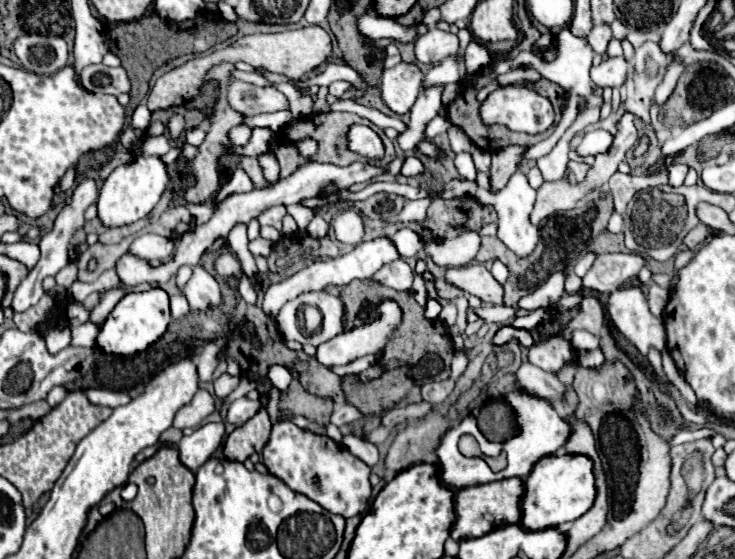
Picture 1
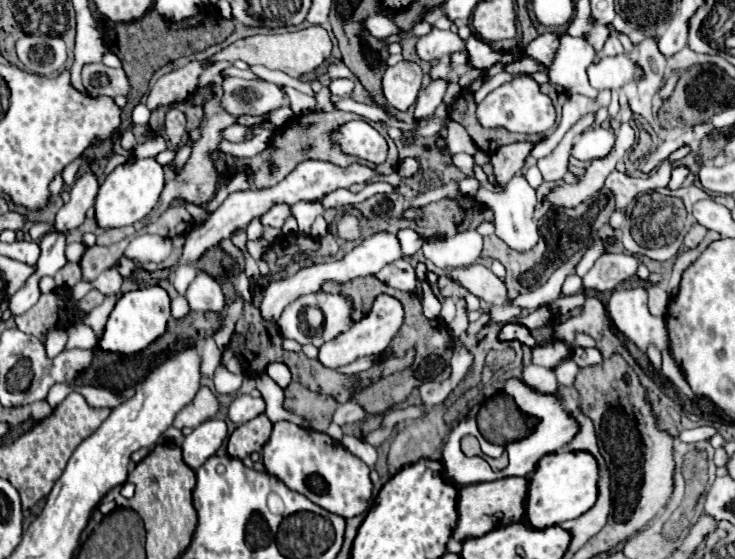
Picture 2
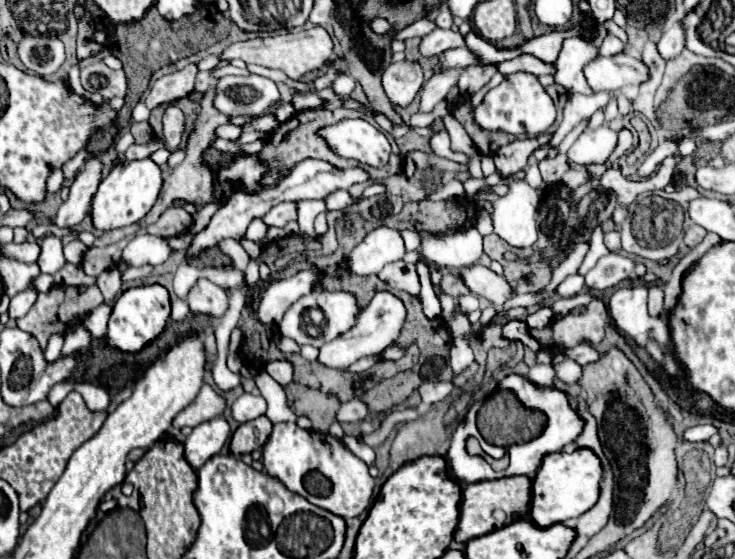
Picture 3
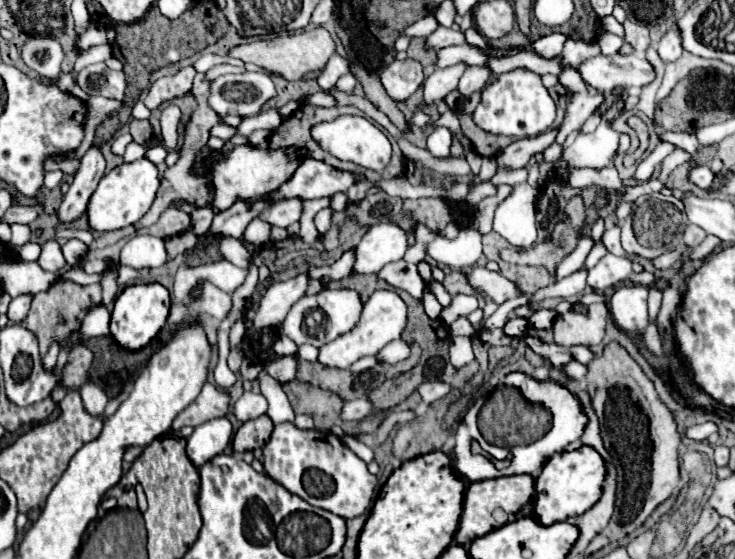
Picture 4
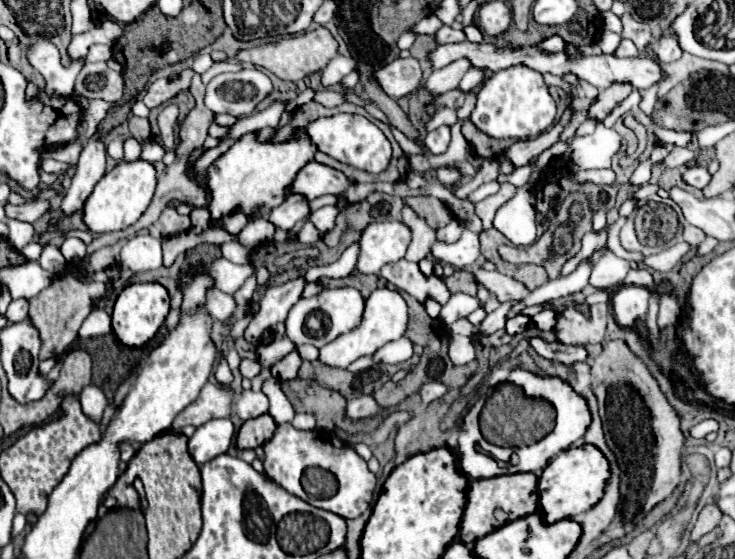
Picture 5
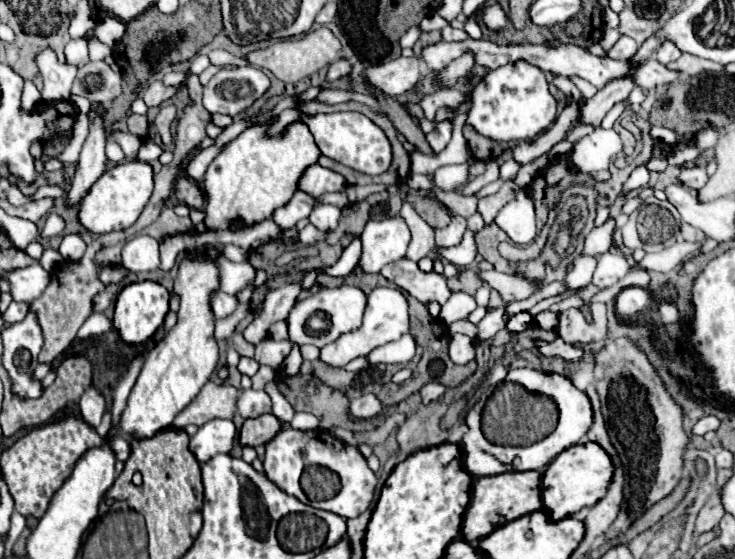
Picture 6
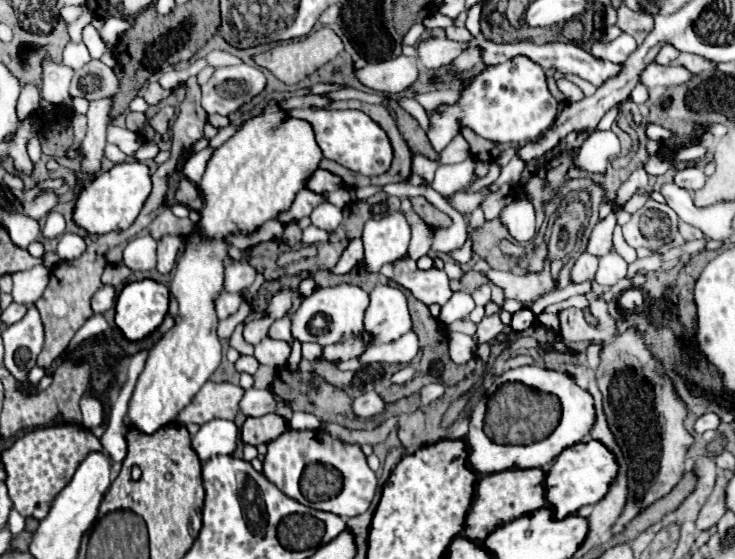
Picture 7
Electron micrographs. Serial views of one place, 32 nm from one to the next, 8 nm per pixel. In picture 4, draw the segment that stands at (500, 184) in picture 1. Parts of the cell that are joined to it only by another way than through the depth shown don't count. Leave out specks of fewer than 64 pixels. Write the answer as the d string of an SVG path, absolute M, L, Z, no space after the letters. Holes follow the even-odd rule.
M558 128L548 130L536 138L524 138L518 142L512 142L510 146L506 146L498 156L496 162L500 168L508 168L508 170L516 170L516 168L524 168L528 164L528 160L532 156L536 156L538 152L544 152L550 144L554 144L558 134Z

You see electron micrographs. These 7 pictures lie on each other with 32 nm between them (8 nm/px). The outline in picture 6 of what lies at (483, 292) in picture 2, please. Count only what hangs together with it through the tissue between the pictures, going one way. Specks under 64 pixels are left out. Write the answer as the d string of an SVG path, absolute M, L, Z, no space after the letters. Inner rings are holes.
M490 270L490 272L480 272L480 278L490 284L492 288L496 288L504 302L510 302L510 300L526 300L528 296L532 296L542 284L550 284L554 278L546 274L546 278L542 282L536 282L536 280L528 280L528 278L522 278L522 276L514 276L514 274L504 274L504 272L498 272L498 270Z

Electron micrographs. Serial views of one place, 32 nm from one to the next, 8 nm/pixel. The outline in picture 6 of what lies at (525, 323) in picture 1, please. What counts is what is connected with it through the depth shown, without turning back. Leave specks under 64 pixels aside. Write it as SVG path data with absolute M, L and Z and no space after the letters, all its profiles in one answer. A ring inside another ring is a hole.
M540 312L540 314L536 314L534 316L534 320L538 322L538 326L540 328L544 328L544 330L556 330L558 328L558 316L556 314L552 314L552 312Z

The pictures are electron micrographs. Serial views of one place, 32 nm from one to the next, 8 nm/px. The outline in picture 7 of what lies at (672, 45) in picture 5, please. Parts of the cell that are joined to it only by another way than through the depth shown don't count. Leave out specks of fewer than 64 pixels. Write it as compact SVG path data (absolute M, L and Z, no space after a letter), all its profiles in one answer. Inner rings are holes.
M664 46L660 52L658 52L658 56L656 56L656 62L658 64L662 64L662 66L668 66L676 56L678 56L680 52L676 50L676 48L672 48L672 46Z

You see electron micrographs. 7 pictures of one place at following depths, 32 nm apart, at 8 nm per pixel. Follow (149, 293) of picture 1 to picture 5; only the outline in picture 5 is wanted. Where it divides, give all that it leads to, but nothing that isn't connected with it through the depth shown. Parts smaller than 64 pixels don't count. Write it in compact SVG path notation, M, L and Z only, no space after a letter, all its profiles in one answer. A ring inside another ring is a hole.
M156 282L128 284L120 292L120 296L116 298L114 314L112 314L112 330L122 344L142 346L150 338L154 338L158 328L164 324L168 310L170 310L170 296L168 296L168 290L162 284L156 284Z

